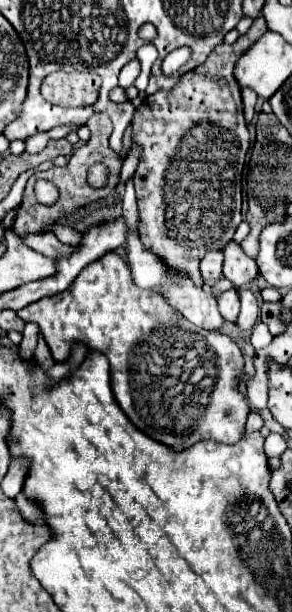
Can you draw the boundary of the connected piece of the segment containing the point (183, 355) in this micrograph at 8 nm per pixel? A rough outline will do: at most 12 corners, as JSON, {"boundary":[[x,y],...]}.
{"boundary":[[120,254],[22,308],[58,362],[110,360],[116,402],[174,450],[232,445],[244,358],[132,282]]}

